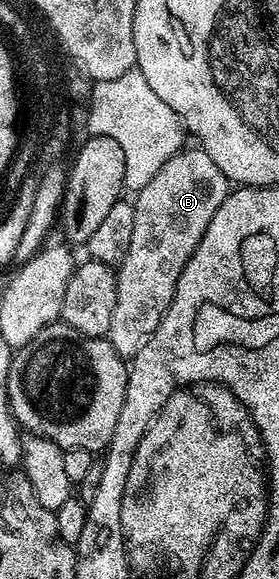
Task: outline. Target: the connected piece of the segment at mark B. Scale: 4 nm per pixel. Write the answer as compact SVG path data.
M182 148L177 151L159 172L141 190L136 191L133 207L135 208L135 228L131 231L131 248L127 248L127 256L116 267L117 291L115 292L115 312L111 312L111 328L107 335L115 352L126 360L131 360L147 344L147 340L155 332L155 328L163 320L171 300L175 296L175 288L187 260L195 252L199 240L203 240L203 232L207 232L207 224L211 224L211 216L219 212L219 204L231 193L231 183L223 172L219 172L219 164L207 156L200 148Z

